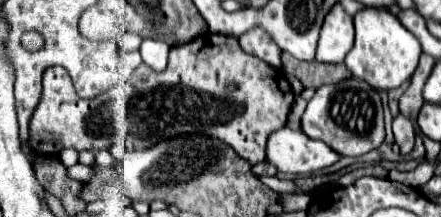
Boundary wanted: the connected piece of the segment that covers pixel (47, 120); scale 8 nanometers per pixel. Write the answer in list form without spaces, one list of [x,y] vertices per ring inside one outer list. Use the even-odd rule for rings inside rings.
[[[50,68],[44,74],[44,90],[42,90],[42,100],[30,120],[30,148],[38,156],[58,156],[64,148],[74,148],[74,150],[92,150],[98,152],[102,148],[110,148],[118,138],[124,138],[126,134],[126,124],[120,126],[120,108],[128,106],[128,98],[124,92],[110,90],[104,92],[96,98],[84,100],[76,94],[70,76],[64,68]],[[116,98],[116,124],[112,122],[112,112],[110,112],[110,102]],[[106,104],[108,104],[108,134],[106,132]]]

